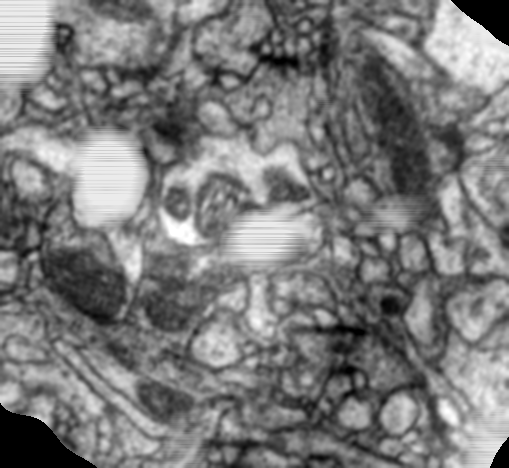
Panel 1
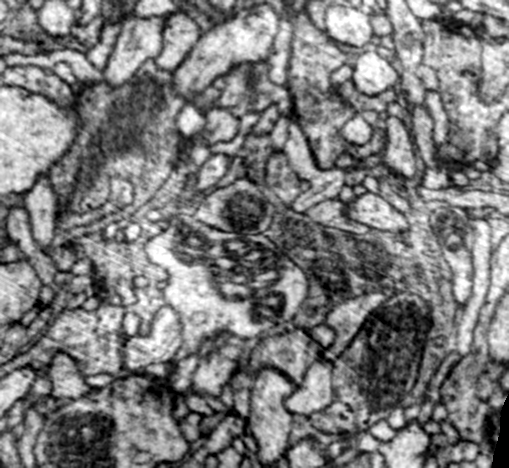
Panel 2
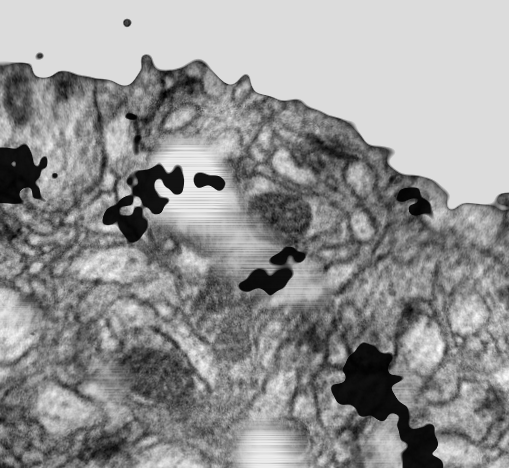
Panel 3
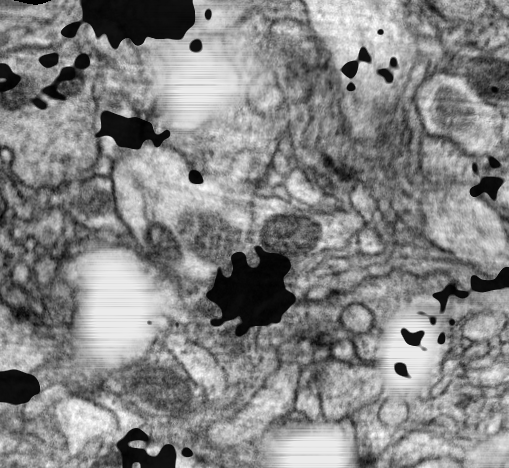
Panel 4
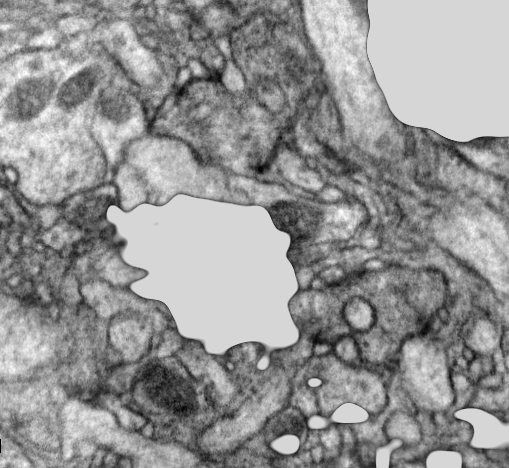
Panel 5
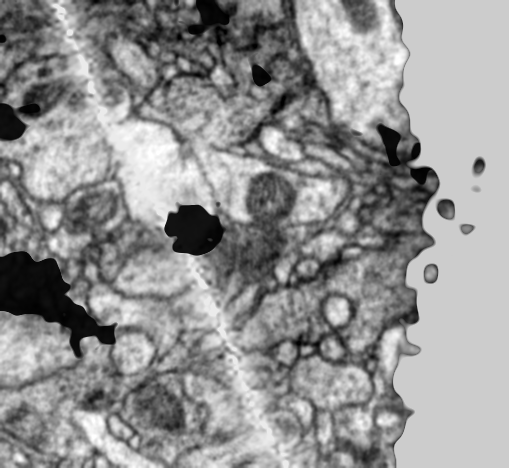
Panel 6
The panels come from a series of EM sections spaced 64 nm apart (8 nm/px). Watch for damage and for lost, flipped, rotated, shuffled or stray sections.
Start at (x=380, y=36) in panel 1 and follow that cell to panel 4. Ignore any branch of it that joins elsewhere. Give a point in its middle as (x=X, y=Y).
(x=220, y=15)

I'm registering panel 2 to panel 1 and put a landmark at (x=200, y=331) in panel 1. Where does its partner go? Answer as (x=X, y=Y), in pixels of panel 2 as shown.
(x=367, y=226)

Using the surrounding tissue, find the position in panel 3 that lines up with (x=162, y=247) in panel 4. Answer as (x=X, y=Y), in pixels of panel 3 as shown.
(x=161, y=239)

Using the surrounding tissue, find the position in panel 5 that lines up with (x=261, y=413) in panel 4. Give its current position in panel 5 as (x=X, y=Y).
(x=258, y=408)

